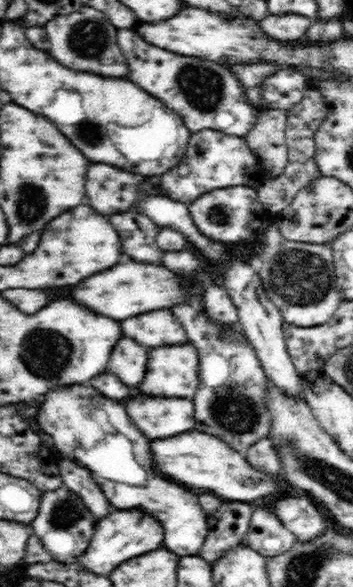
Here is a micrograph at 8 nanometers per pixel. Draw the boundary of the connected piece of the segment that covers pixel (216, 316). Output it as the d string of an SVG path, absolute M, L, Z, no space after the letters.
M207 286L203 295L204 313L214 323L226 323L236 325L238 322L238 310L231 296L222 287Z

